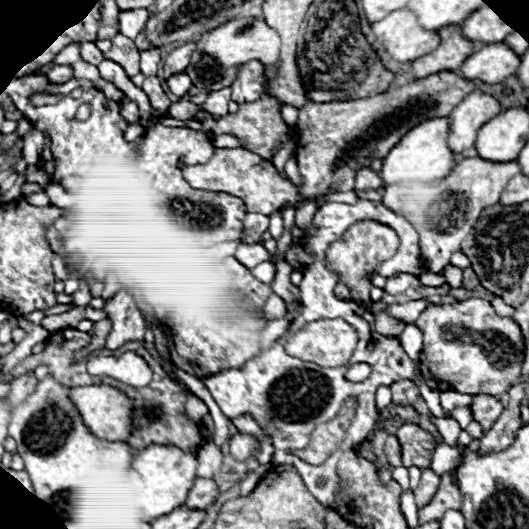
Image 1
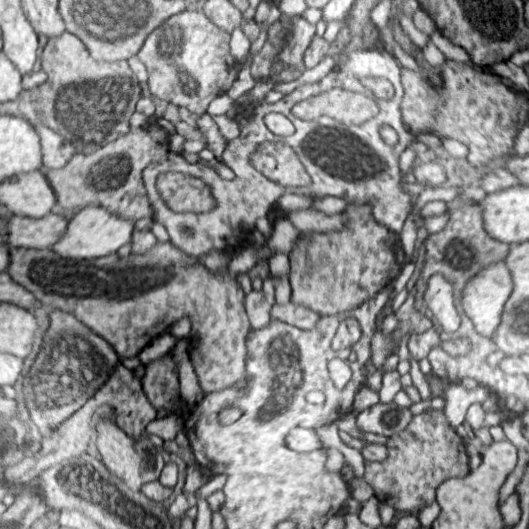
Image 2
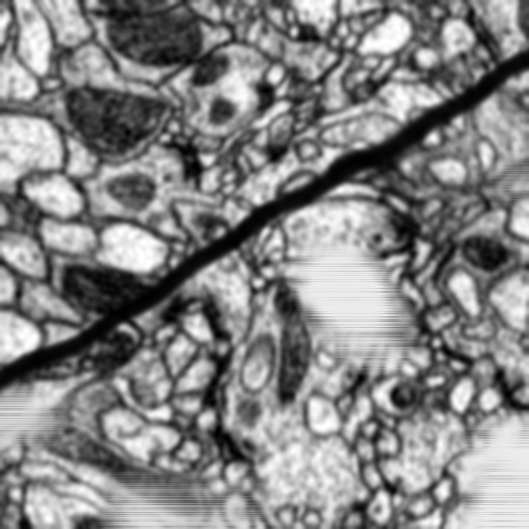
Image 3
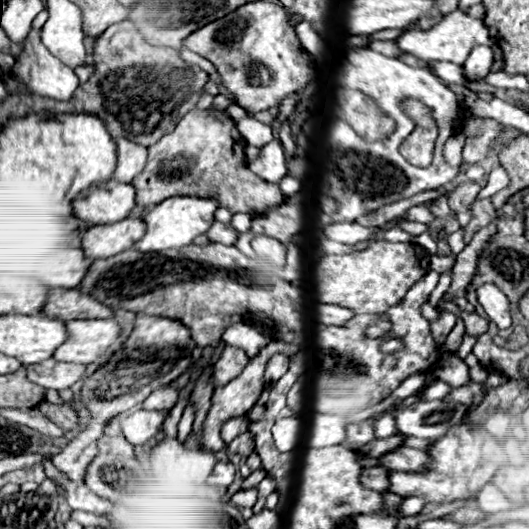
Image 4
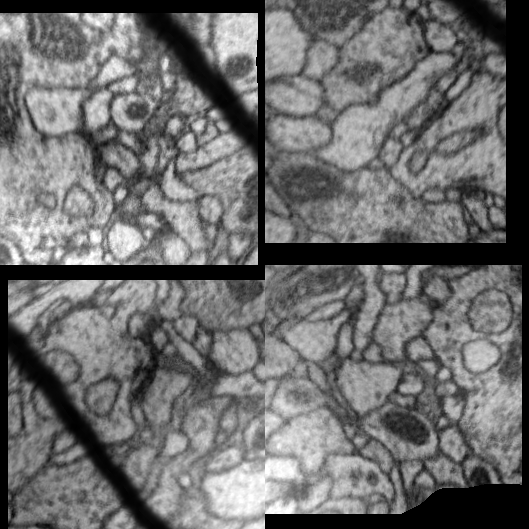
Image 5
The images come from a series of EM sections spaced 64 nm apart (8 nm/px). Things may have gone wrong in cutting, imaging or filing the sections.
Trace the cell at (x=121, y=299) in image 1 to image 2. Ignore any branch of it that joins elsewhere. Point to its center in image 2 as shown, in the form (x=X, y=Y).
(x=410, y=319)

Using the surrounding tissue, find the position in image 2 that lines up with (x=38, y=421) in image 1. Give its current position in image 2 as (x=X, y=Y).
(x=526, y=331)

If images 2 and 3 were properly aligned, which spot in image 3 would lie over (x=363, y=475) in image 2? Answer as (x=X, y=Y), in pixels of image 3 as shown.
(x=372, y=466)

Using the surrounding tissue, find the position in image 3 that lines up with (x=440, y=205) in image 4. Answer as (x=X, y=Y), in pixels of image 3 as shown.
(x=428, y=180)

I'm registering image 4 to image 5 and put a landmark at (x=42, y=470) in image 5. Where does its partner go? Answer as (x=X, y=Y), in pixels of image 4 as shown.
(x=339, y=257)

